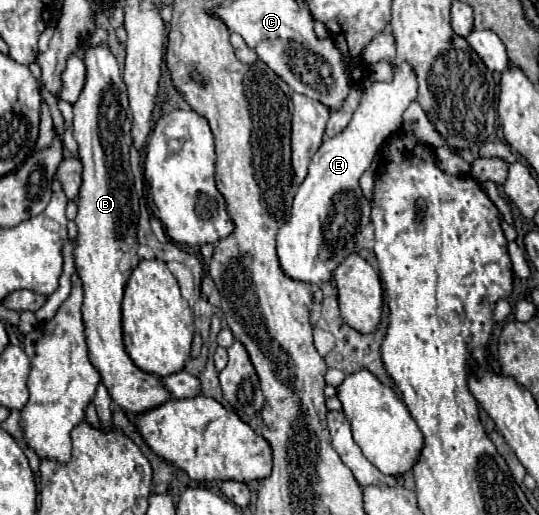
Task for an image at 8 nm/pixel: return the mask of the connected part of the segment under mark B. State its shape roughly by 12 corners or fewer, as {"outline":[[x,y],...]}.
{"outline":[[84,46],[74,104],[84,166],[74,266],[90,362],[140,414],[170,400],[122,340],[140,218],[128,98]]}

